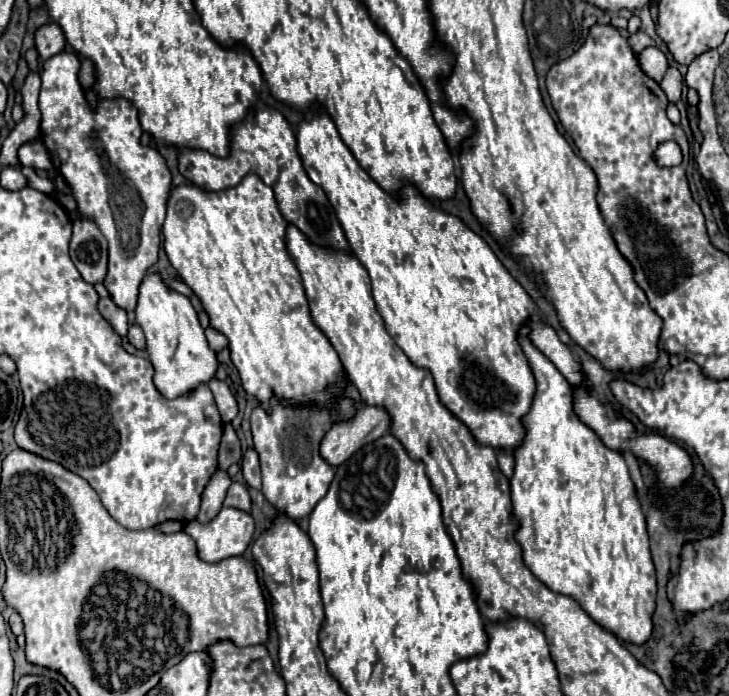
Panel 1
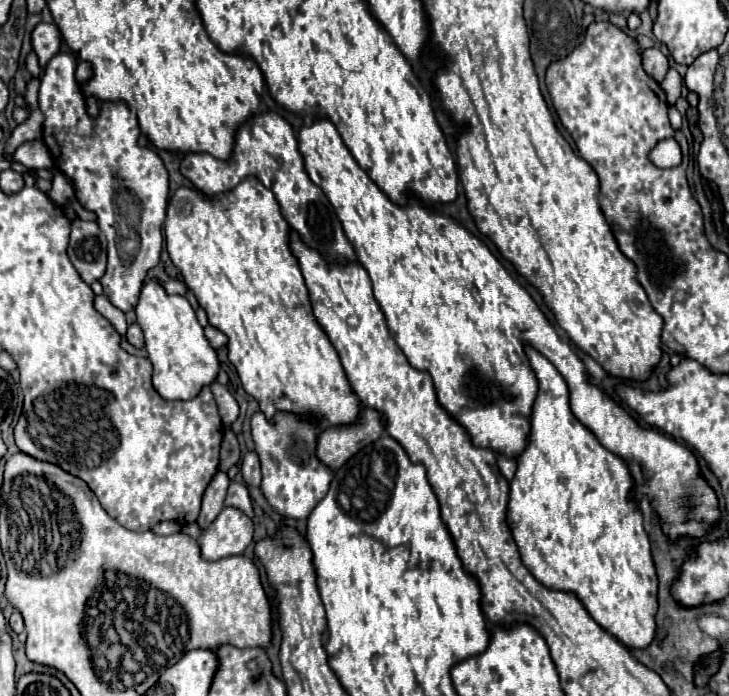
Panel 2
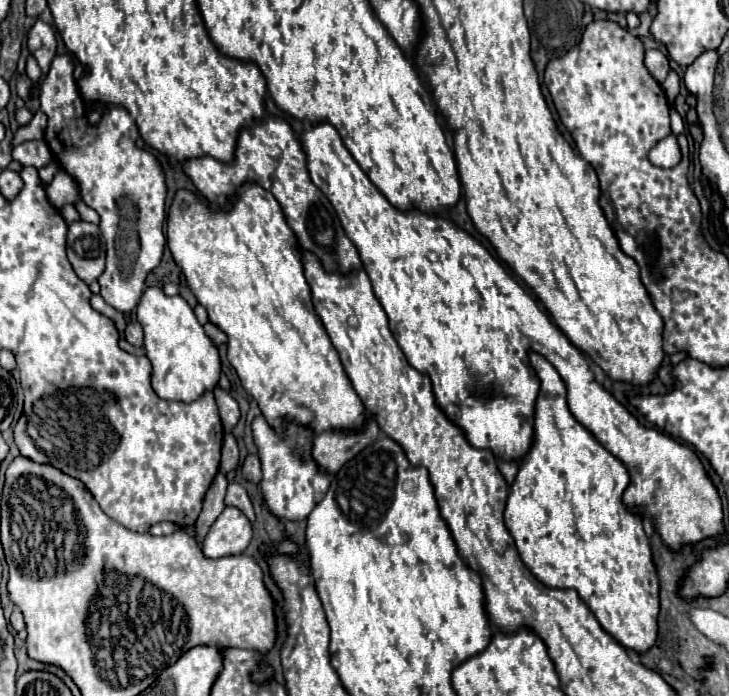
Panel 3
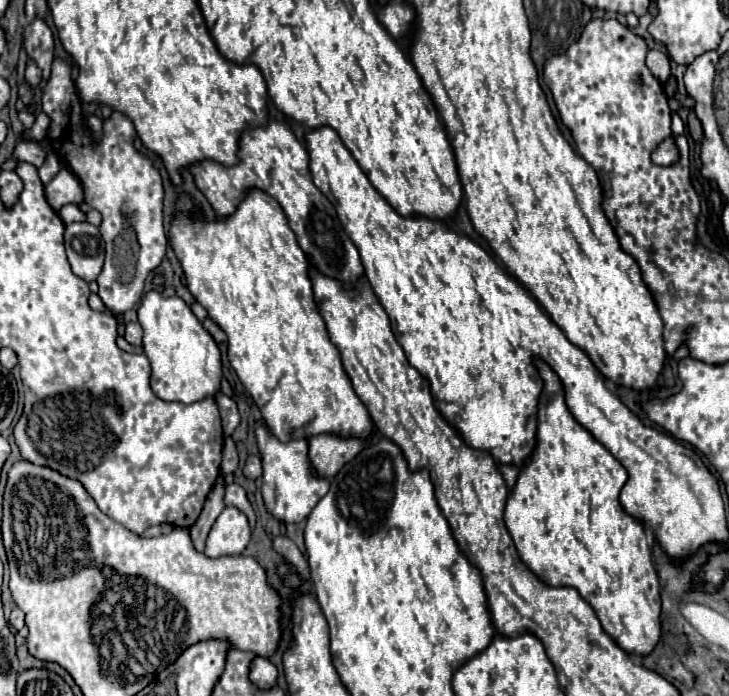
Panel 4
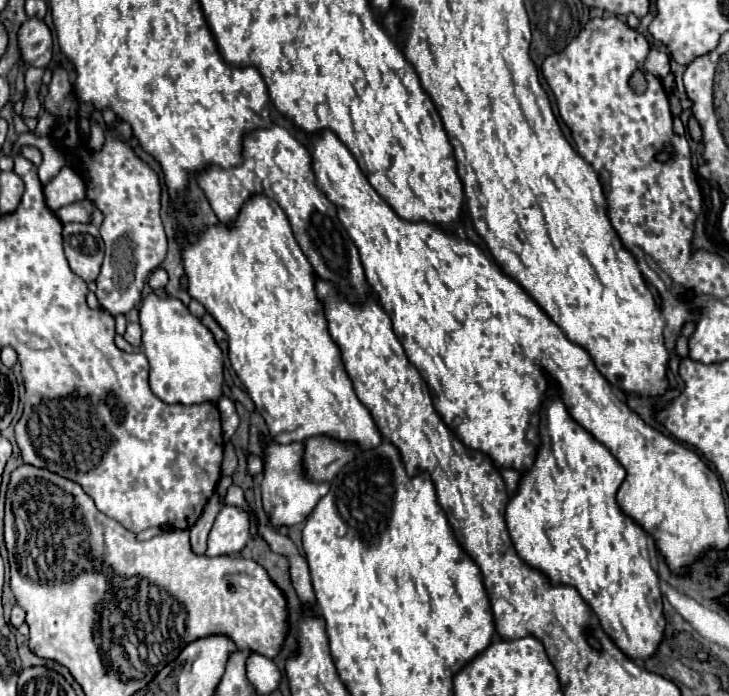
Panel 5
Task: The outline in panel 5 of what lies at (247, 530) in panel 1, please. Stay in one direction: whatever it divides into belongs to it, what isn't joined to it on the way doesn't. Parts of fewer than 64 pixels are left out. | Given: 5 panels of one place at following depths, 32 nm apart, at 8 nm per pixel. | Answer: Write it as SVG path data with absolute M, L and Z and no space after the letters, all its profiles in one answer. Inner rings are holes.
M224 506L210 530L206 556L236 554L246 546L248 540L250 540L248 514L236 506Z

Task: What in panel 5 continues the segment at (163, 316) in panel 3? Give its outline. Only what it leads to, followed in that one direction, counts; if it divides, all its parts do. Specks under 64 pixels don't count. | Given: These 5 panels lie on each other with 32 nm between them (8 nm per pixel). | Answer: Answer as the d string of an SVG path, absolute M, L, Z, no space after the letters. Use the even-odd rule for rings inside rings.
M150 292L140 306L142 348L150 362L150 388L168 404L218 402L222 396L222 350L210 330L190 314L178 298L162 298Z

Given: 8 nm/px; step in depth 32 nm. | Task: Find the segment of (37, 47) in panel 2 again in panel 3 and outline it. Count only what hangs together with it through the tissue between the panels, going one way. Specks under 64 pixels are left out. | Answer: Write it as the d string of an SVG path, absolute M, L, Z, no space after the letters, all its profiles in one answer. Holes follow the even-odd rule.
M38 20L28 30L28 48L36 56L40 66L50 68L50 60L56 56L56 48L58 48L58 40L56 40L54 28L50 24Z

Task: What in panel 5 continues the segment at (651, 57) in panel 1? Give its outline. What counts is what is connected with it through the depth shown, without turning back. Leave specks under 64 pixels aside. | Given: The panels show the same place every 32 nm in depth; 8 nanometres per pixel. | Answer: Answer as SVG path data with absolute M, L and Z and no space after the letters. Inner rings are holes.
M650 50L648 58L646 58L646 70L654 76L658 76L660 80L664 80L670 74L670 58L666 52L660 50Z

